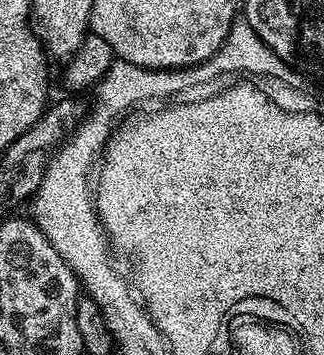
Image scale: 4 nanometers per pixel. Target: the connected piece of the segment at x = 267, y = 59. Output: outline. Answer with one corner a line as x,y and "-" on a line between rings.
238,17
233,20
231,29
223,41
223,45
210,59
198,63
196,67
187,67
184,69
166,69
156,71
150,67
140,67
114,61
111,69
106,73
105,78
101,80
103,87
103,99
105,103
113,108
119,108
126,103
131,103
135,99
143,97
153,97
155,95
159,100
166,100
167,97
181,92
184,87
193,87
196,83
205,83
208,79
213,79
216,75
244,75
251,77
255,71
277,71
282,74
281,63
261,46
257,41
256,35
250,30
250,26
244,17

